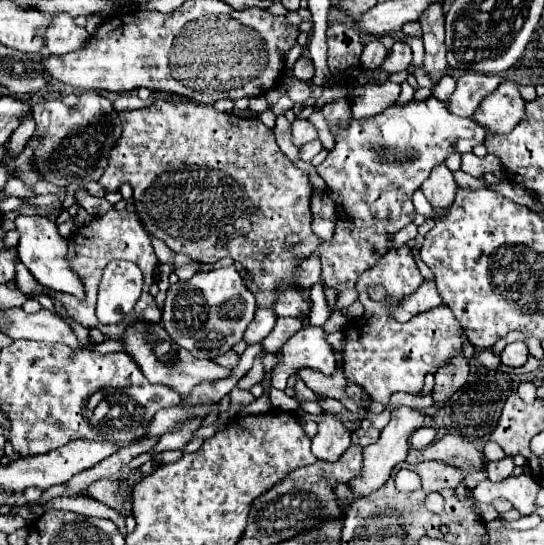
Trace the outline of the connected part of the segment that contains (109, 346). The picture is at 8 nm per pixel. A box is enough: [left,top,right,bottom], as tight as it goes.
[88,340,123,354]

